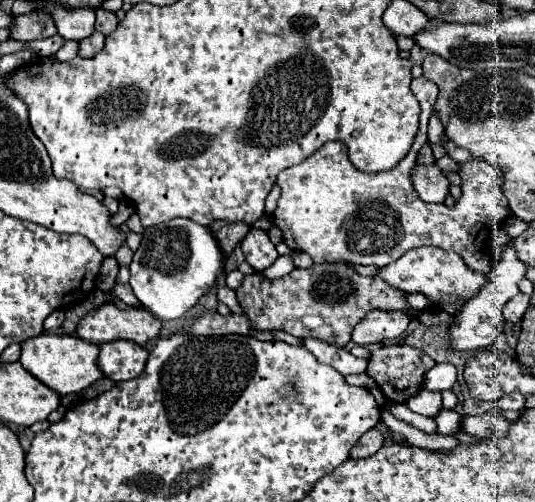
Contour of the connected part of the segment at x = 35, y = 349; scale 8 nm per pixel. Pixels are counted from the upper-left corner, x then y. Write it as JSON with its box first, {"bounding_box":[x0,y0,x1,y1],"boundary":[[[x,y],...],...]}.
{"bounding_box":[20,334,104,396],"boundary":[[[40,334],[22,344],[20,364],[30,374],[36,374],[40,382],[56,390],[60,396],[64,396],[64,394],[78,394],[104,378],[104,372],[100,370],[98,364],[98,356],[100,348],[94,342],[84,342],[82,338],[68,334]]]}

